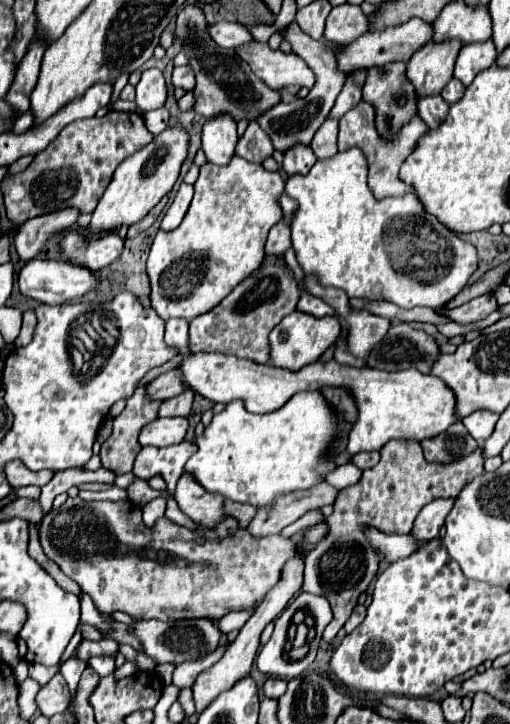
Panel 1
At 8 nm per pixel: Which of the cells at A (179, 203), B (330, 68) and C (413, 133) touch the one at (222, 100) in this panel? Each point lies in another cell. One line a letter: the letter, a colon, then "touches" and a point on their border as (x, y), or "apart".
A: apart
B: touches (267, 108)
C: apart

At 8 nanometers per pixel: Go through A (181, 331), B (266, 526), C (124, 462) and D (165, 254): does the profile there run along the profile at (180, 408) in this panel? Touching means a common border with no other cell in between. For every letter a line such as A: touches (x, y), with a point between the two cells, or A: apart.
A: apart
B: apart
C: touches (159, 408)
D: apart

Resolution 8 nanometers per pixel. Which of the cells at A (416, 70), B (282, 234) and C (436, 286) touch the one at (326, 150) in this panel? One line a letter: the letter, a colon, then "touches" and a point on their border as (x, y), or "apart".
A: apart
B: apart
C: touches (327, 157)

